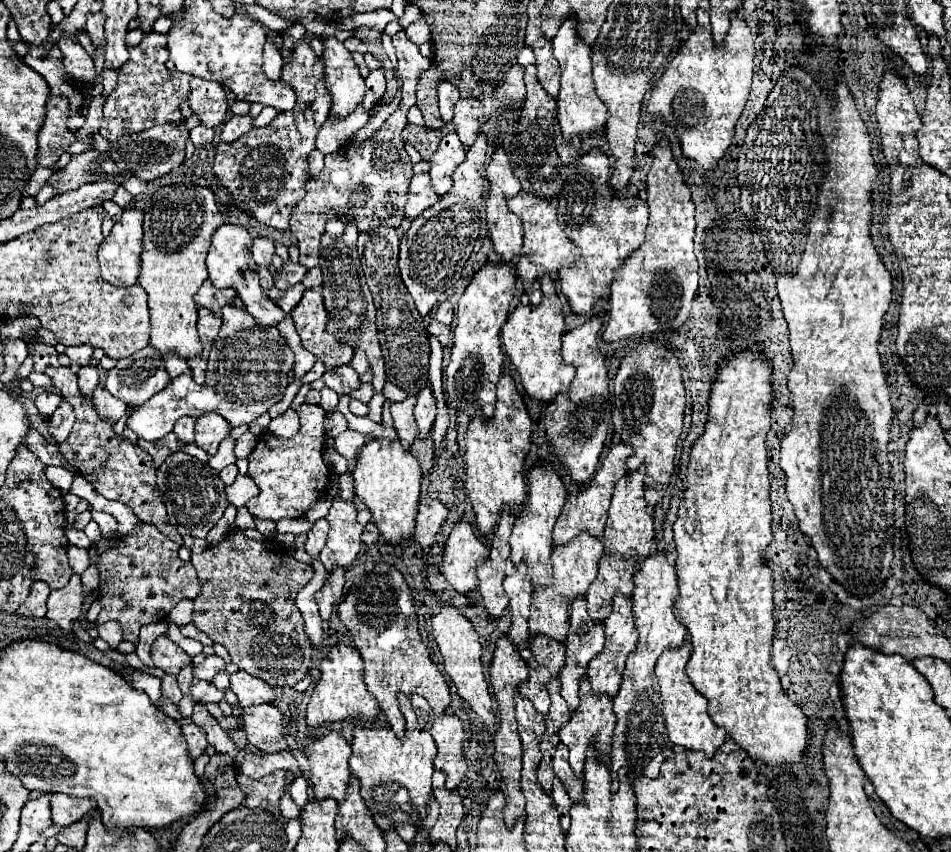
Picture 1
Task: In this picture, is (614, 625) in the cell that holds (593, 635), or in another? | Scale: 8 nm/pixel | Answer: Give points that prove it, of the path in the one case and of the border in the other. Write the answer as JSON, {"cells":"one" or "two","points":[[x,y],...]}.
{"cells":"two","points":[[586,674],[590,661],[592,661],[594,657],[597,657],[598,653],[600,653],[600,651],[604,649],[605,633],[603,623]]}

